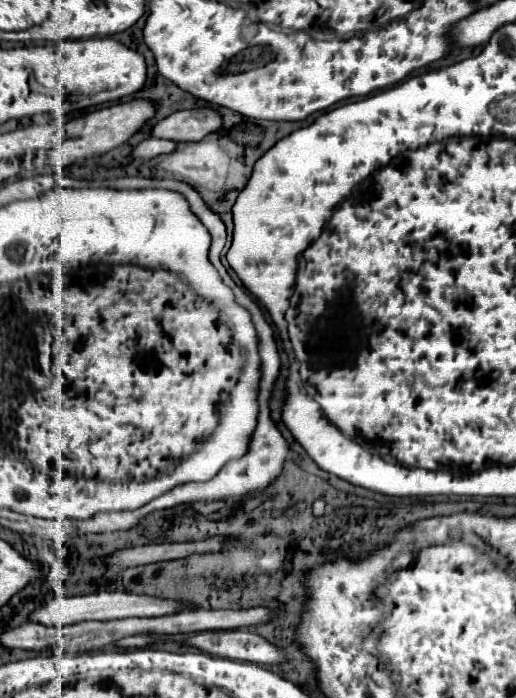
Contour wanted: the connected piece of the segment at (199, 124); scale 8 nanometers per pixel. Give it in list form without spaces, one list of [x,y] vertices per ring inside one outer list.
[[[189,109],[177,111],[151,129],[151,137],[169,139],[169,141],[201,141],[205,135],[213,133],[221,125],[221,115],[215,109]]]

